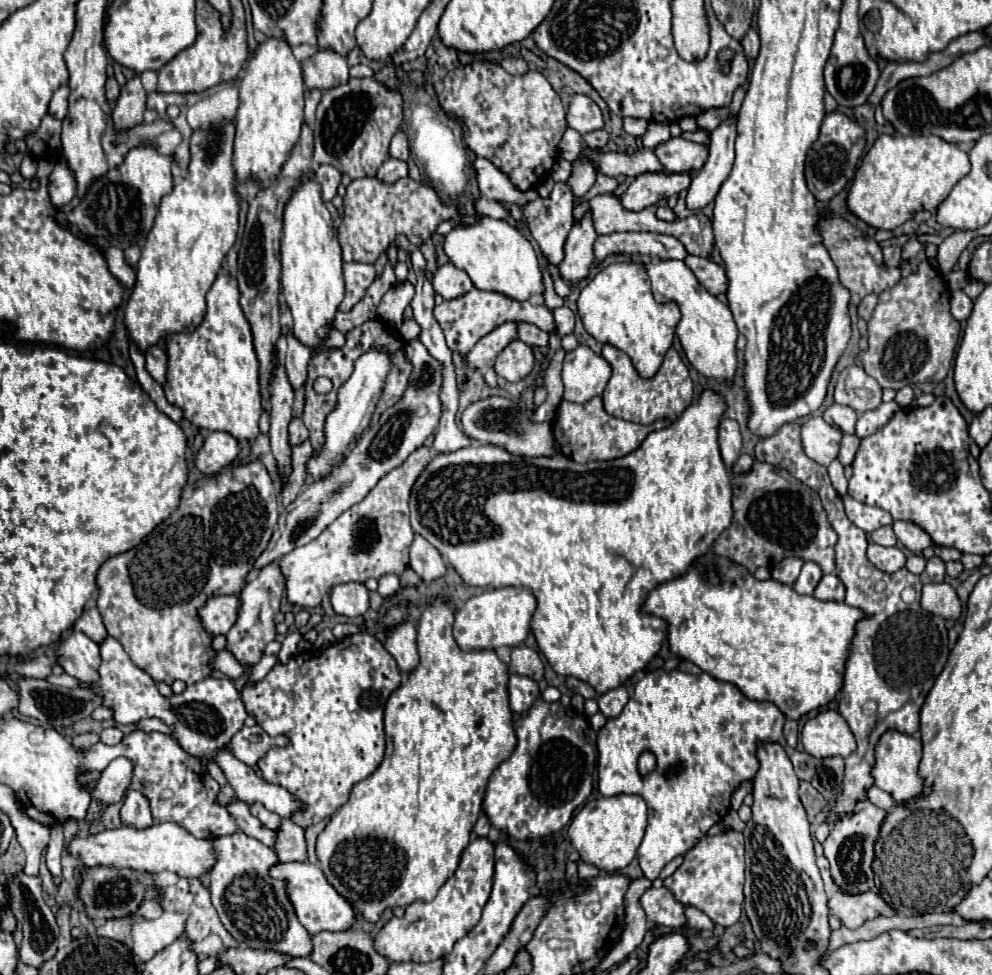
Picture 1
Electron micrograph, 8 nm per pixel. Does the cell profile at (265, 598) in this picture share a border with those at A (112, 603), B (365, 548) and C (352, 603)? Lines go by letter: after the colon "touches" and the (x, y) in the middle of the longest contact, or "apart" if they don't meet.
A: touches (245, 583)
B: touches (283, 576)
C: apart

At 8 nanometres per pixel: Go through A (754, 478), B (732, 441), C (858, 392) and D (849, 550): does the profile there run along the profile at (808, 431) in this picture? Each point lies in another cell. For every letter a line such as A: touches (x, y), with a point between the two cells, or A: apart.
A: apart
B: apart
C: apart
D: touches (805, 452)

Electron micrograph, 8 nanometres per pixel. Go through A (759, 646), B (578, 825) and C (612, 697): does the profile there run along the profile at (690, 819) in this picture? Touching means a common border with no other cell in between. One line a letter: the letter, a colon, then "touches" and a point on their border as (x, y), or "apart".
A: touches (745, 695)
B: touches (646, 812)
C: touches (623, 708)

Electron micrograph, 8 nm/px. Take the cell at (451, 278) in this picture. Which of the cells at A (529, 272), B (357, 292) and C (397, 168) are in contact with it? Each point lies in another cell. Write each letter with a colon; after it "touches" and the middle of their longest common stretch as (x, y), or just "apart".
A: touches (463, 270)
B: apart
C: apart

